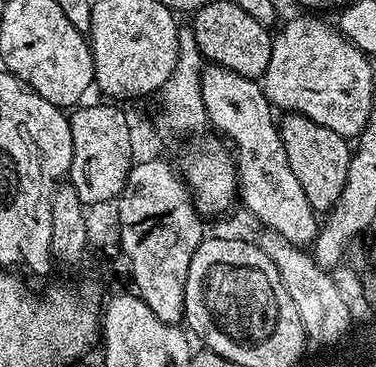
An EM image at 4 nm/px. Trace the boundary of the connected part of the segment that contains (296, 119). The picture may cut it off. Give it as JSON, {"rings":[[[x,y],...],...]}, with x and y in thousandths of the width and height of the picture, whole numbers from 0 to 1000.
{"rings":[[[774,305],[750,319],[742,346],[753,409],[763,409],[763,441],[774,450],[785,485],[795,485],[795,507],[806,507],[806,529],[816,529],[816,550],[827,550],[835,578],[872,583],[891,550],[902,550],[912,507],[923,496],[931,384],[891,365],[891,354],[870,354],[870,343],[848,343],[848,332],[827,332],[827,322],[793,305]]]}

